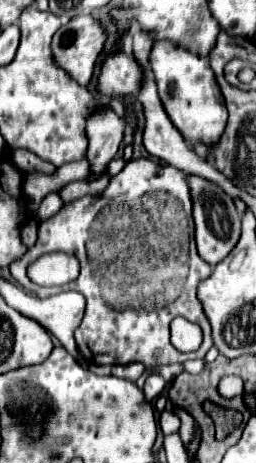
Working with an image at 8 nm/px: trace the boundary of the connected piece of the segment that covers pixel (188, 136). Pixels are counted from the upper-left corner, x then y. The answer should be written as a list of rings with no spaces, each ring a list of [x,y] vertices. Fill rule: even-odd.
[[[157,41],[151,49],[151,71],[155,75],[159,97],[163,103],[165,113],[169,115],[171,123],[179,129],[179,133],[185,137],[185,141],[205,153],[207,161],[213,163],[213,157],[209,155],[209,149],[221,139],[225,125],[227,125],[227,111],[225,103],[221,103],[221,91],[217,87],[215,75],[209,67],[207,59],[201,59],[197,55],[191,55],[189,51],[181,51],[179,47],[173,47],[169,41]],[[203,139],[211,139],[213,143],[203,145]]]

